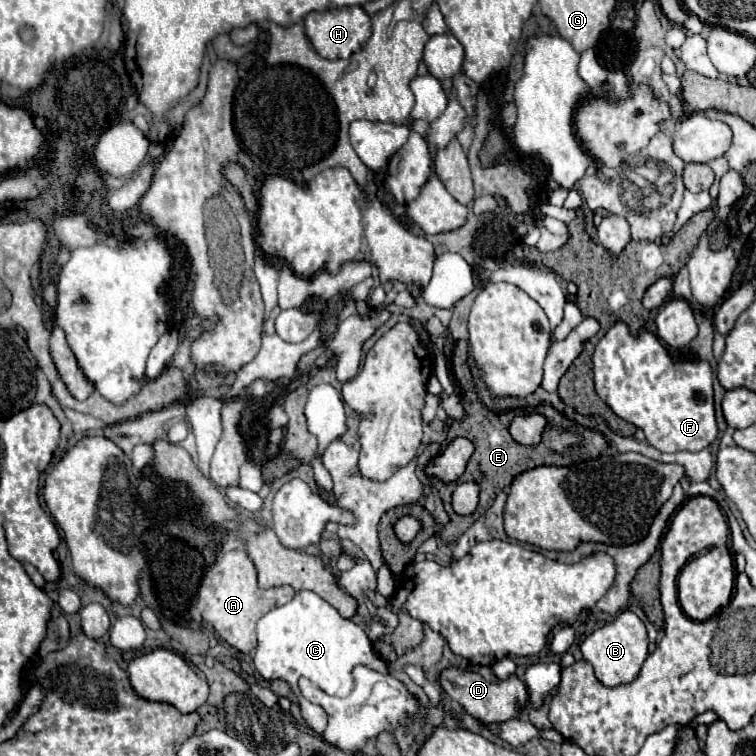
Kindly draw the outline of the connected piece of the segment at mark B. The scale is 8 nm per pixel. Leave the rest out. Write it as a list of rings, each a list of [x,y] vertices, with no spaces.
[[[623,610],[613,622],[603,624],[593,634],[589,634],[585,638],[585,642],[581,644],[581,652],[583,652],[583,658],[593,664],[595,676],[605,686],[627,684],[627,682],[637,678],[637,674],[639,674],[647,654],[649,654],[647,652],[647,630],[645,630],[645,624],[635,612]]]

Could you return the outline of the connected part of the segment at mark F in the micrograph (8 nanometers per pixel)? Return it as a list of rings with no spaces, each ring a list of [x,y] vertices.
[[[615,324],[597,344],[593,372],[599,398],[609,404],[617,416],[641,428],[649,444],[657,450],[699,452],[715,442],[713,374],[707,362],[679,362],[669,356],[653,334],[641,332],[635,338],[625,324]]]

